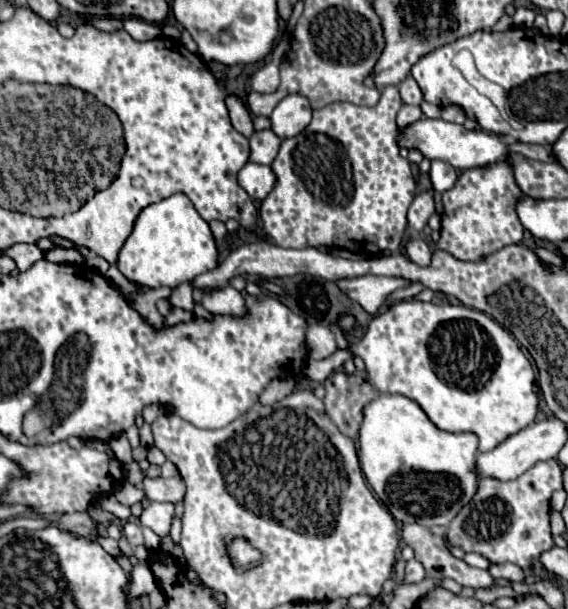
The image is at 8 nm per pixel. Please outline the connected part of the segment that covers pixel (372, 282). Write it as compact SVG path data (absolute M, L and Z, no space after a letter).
M363 275L357 279L341 279L337 281L339 289L345 291L353 301L357 301L367 313L377 313L385 299L401 287L409 287L411 281L403 277L377 277L377 275Z

